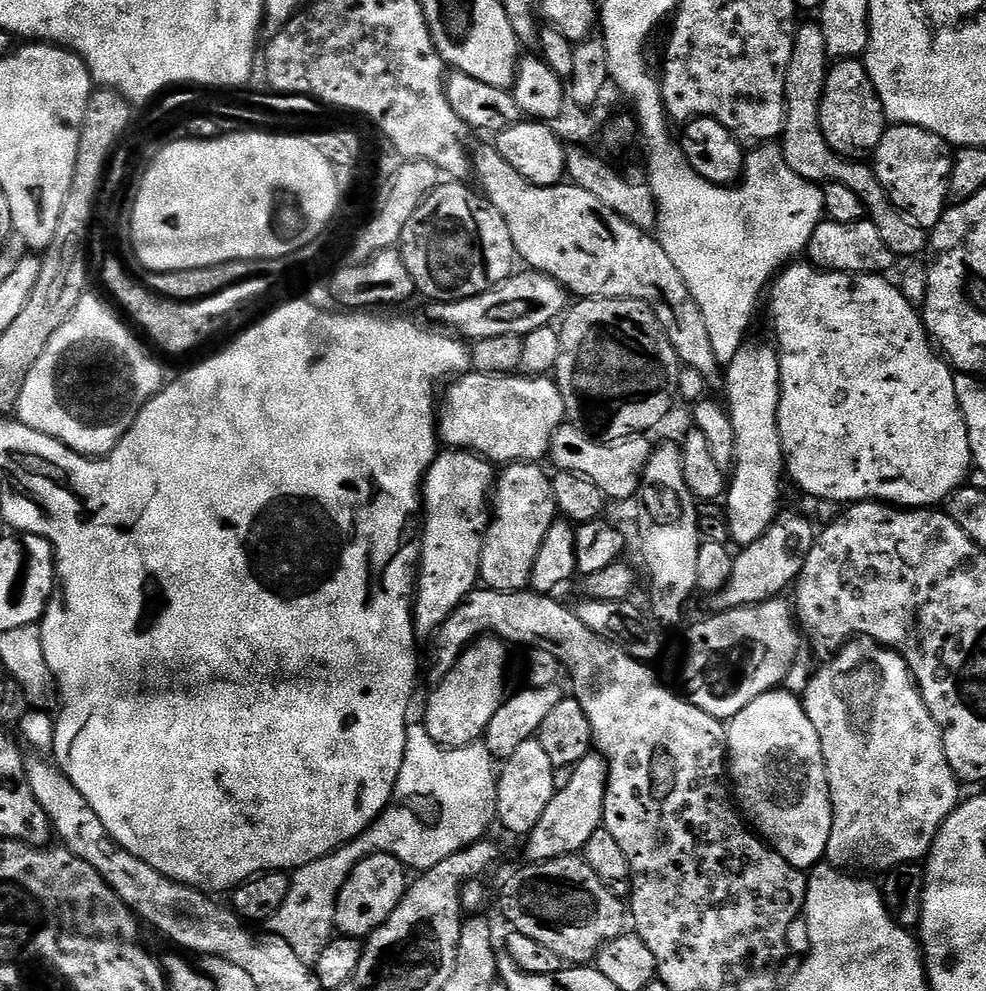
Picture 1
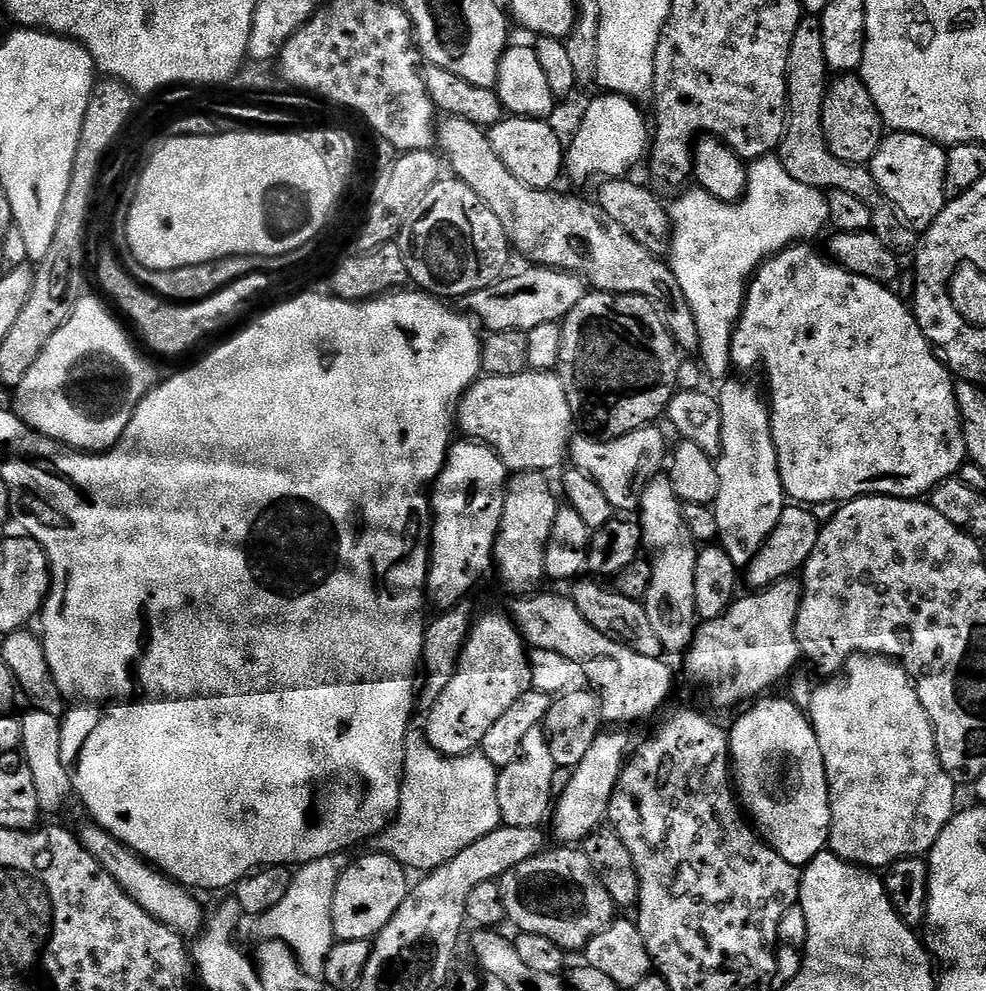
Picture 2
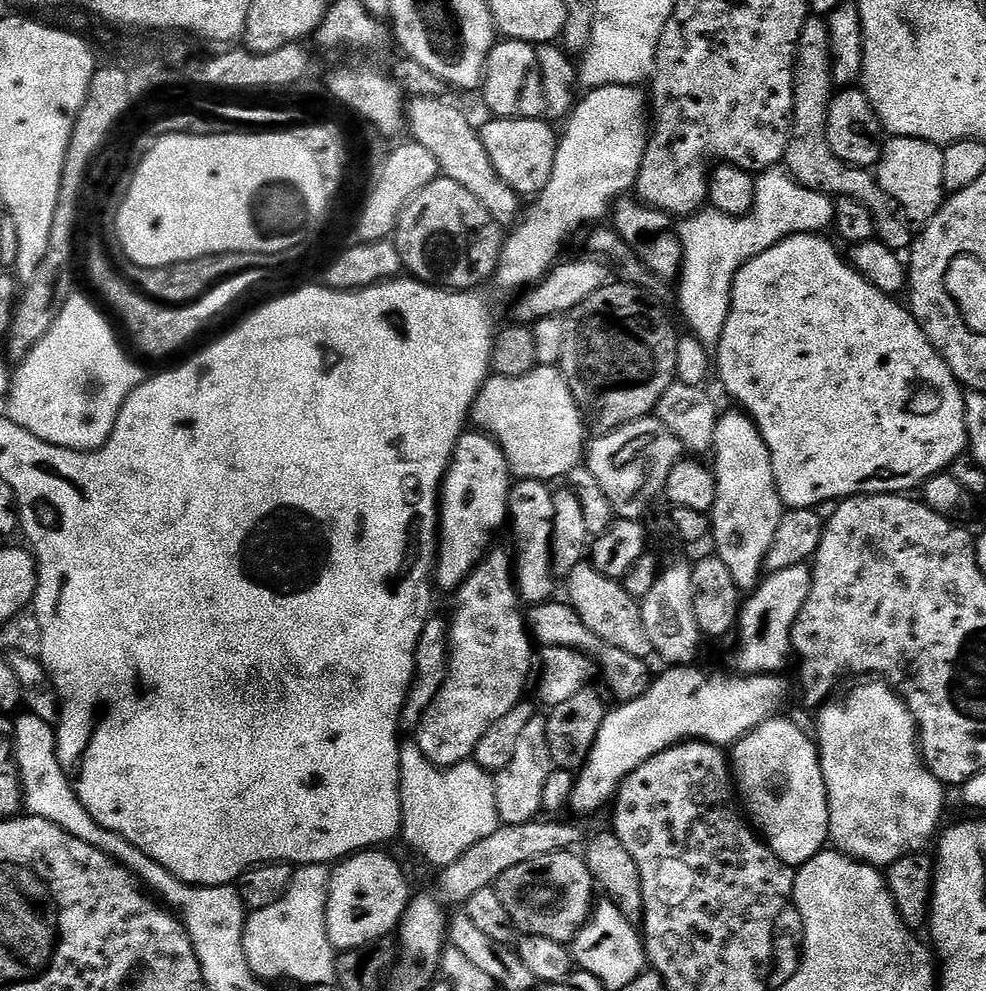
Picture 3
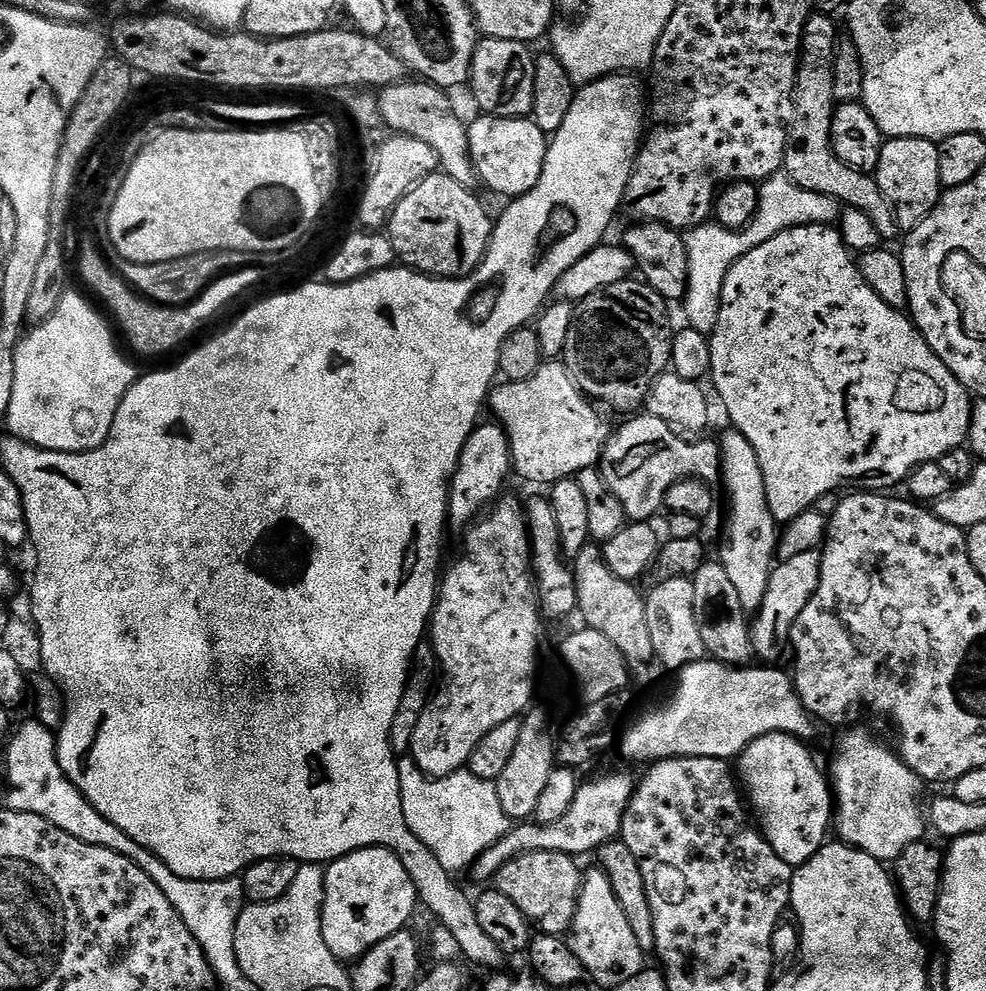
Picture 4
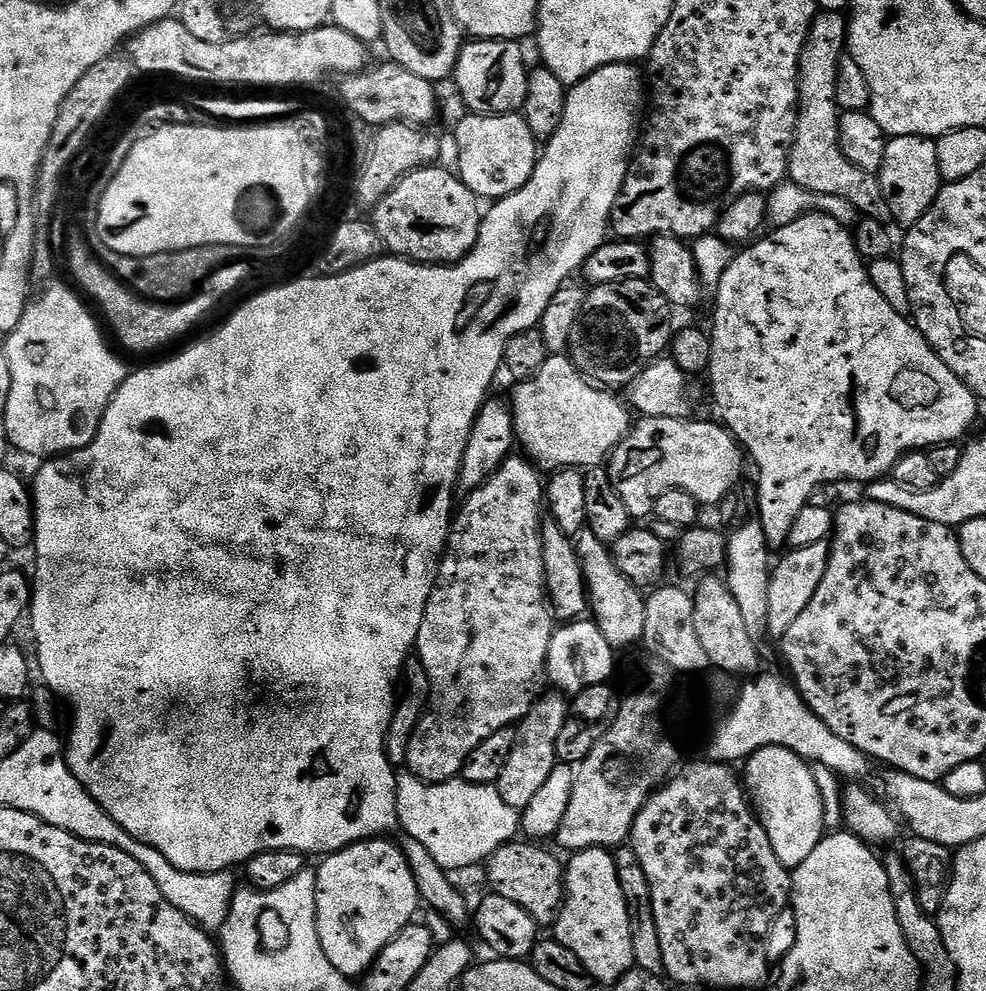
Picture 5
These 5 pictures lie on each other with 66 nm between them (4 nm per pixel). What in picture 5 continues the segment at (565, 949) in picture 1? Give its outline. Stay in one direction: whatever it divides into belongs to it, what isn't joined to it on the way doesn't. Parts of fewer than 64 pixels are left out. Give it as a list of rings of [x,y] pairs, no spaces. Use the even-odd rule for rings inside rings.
[[[525,842],[526,844],[520,843],[503,844],[495,854],[488,857],[486,869],[488,868],[488,880],[492,883],[491,891],[502,898],[510,898],[510,902],[518,902],[518,906],[522,906],[522,910],[526,910],[526,914],[530,914],[530,918],[534,918],[537,925],[555,925],[566,895],[565,865],[562,863],[562,860],[560,864],[559,858],[554,853],[540,848],[544,846],[537,846],[532,842]]]

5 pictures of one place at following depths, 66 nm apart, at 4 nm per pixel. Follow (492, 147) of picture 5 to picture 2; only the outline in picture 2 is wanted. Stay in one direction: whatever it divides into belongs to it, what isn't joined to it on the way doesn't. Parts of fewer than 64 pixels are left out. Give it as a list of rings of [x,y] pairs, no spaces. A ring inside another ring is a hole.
[[[505,118],[499,124],[491,125],[488,132],[490,146],[494,146],[494,154],[502,158],[502,166],[531,188],[555,189],[556,179],[566,168],[565,141],[560,141],[559,134],[550,125],[548,120]]]

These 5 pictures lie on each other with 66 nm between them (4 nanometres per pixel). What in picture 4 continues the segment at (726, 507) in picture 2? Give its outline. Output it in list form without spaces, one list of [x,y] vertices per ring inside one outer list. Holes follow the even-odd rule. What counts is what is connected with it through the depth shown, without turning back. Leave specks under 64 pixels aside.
[[[728,430],[724,437],[719,437],[718,443],[722,485],[728,491],[728,521],[724,524],[724,536],[728,540],[721,542],[718,559],[726,566],[726,575],[732,579],[744,611],[755,614],[766,598],[778,556],[778,525],[767,502],[766,482],[754,446],[737,430]]]

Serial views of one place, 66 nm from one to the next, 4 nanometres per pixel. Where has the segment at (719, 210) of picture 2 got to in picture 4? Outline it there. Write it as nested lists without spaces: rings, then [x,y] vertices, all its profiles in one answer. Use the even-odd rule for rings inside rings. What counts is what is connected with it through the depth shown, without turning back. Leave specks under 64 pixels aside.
[[[777,174],[771,180],[759,185],[760,202],[756,217],[743,230],[724,228],[715,222],[705,222],[691,229],[684,236],[686,250],[690,258],[690,278],[688,293],[684,295],[682,307],[687,327],[710,334],[718,322],[718,310],[722,298],[722,286],[726,282],[726,274],[750,250],[762,246],[762,242],[770,242],[778,234],[803,224],[835,225],[840,219],[842,205],[839,200],[826,194],[814,194],[814,190],[806,190],[798,186],[787,175]]]

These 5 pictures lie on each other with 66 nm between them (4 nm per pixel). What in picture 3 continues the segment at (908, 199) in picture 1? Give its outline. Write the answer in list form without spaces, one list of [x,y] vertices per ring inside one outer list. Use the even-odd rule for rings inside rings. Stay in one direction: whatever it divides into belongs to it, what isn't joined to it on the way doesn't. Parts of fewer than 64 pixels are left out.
[[[892,136],[885,139],[880,163],[876,165],[874,175],[880,181],[882,190],[886,190],[890,199],[899,204],[909,225],[927,224],[944,205],[946,193],[942,182],[943,157],[944,148],[939,144],[932,144],[929,140],[909,136]]]

